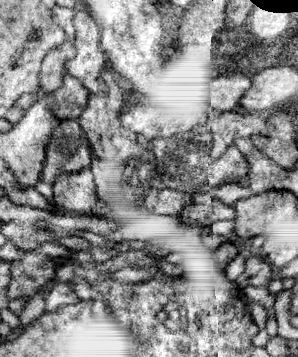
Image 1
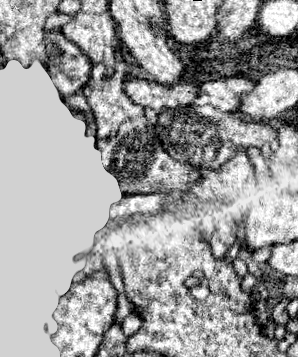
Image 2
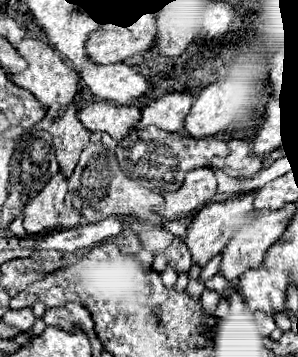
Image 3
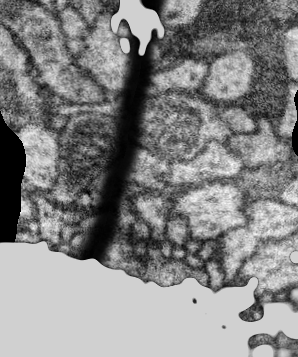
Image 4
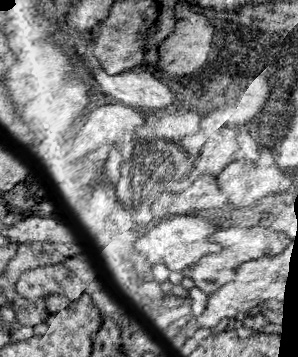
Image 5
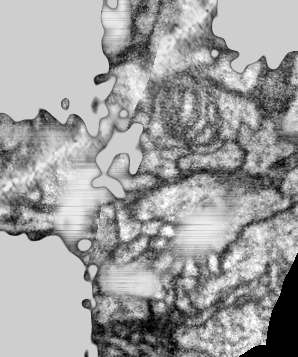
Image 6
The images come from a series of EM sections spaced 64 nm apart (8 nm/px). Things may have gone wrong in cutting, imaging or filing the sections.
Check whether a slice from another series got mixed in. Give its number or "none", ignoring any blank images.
none

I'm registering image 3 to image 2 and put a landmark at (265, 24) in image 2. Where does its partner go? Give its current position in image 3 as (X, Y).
(205, 29)

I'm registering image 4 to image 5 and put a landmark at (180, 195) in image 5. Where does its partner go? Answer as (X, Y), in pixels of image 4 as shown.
(191, 167)

